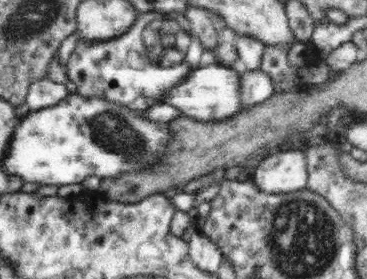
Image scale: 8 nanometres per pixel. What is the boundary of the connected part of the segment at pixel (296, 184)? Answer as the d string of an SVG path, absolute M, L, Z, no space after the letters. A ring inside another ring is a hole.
M286 148L260 159L252 180L268 194L290 194L307 186L308 171L304 152Z

